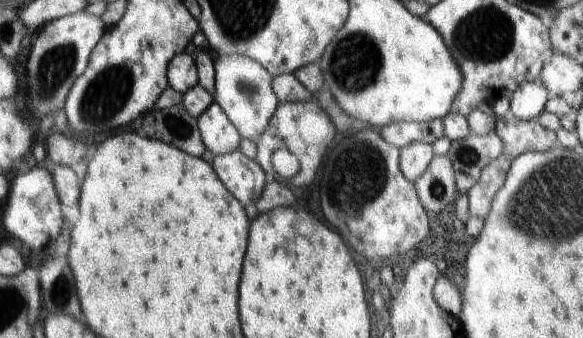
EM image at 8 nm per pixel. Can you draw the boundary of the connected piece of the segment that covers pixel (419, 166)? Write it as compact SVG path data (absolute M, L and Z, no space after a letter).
M412 142L400 150L400 167L405 178L414 183L428 169L434 157L431 144Z

